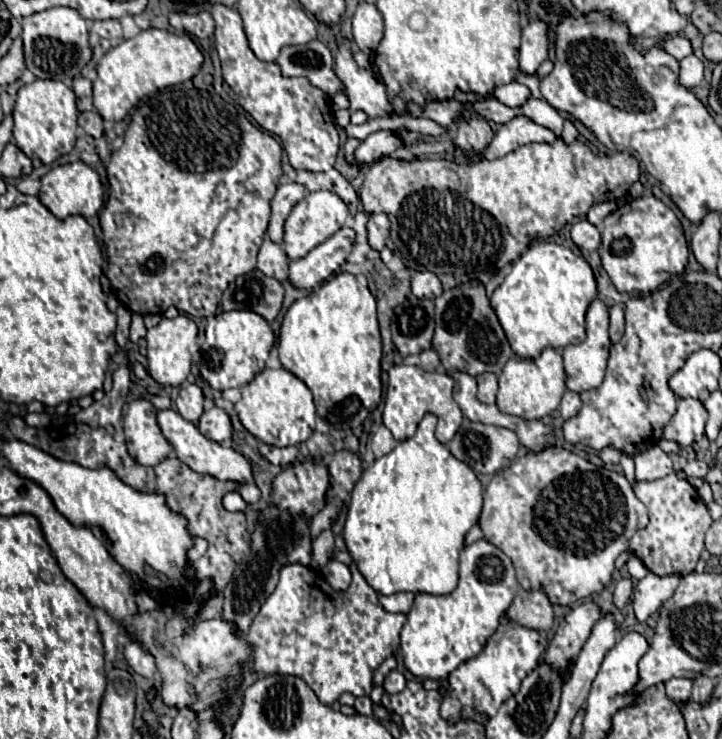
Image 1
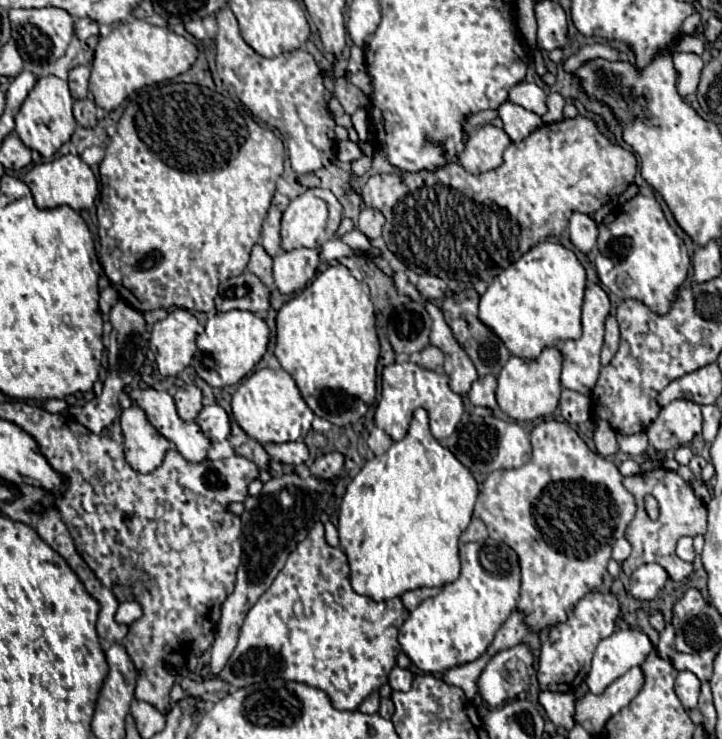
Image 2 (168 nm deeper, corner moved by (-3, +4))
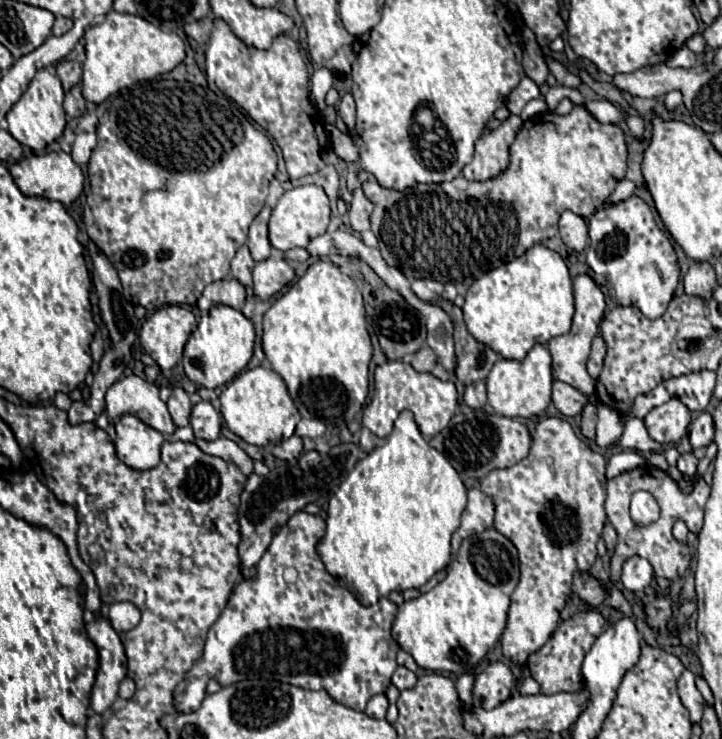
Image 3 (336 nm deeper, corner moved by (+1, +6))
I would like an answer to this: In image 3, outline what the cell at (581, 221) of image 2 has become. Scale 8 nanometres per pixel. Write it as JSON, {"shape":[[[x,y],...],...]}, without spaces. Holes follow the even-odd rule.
{"shape":[[[565,210],[559,218],[559,236],[567,248],[583,252],[587,244],[587,224],[581,216],[573,214],[571,210]]]}

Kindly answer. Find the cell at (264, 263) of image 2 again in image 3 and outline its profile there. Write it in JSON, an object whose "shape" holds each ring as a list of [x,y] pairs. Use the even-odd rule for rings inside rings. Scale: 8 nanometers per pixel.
{"shape":[[[241,246],[235,254],[235,258],[231,260],[231,274],[235,280],[239,280],[247,290],[251,288],[251,270],[255,266],[255,260],[249,254],[247,246]]]}

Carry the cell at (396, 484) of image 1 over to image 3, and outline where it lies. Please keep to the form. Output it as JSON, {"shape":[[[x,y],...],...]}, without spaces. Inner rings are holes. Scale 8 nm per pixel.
{"shape":[[[401,412],[389,438],[373,448],[363,460],[355,464],[339,490],[331,496],[327,508],[327,528],[317,542],[317,554],[327,572],[337,578],[363,606],[377,604],[379,598],[397,590],[423,586],[435,572],[443,570],[451,560],[451,534],[461,522],[461,512],[467,504],[467,490],[447,462],[447,458],[431,448],[421,436],[413,414]]]}

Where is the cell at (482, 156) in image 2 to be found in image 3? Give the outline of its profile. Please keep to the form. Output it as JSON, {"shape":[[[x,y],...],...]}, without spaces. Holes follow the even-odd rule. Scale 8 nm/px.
{"shape":[[[509,116],[499,128],[481,136],[475,144],[475,156],[465,166],[463,176],[467,180],[491,180],[505,172],[509,164],[509,146],[521,128],[519,116]]]}

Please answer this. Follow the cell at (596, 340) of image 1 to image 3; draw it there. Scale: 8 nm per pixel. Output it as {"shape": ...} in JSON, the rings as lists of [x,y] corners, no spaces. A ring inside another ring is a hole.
{"shape":[[[581,274],[573,278],[573,296],[575,296],[575,314],[573,314],[573,326],[567,334],[555,336],[549,340],[547,348],[553,358],[553,378],[571,384],[583,394],[593,394],[595,392],[595,380],[587,374],[587,356],[591,350],[591,340],[599,334],[599,324],[603,318],[605,310],[605,296],[597,288],[597,284],[591,280],[591,276]]]}

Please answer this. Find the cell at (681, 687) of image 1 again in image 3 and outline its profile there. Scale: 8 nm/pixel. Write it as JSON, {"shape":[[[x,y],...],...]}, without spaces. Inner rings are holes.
{"shape":[[[685,670],[683,676],[679,678],[677,686],[679,686],[681,702],[691,714],[691,722],[699,722],[701,716],[703,716],[703,696],[699,694],[699,690],[695,686],[695,674]]]}

